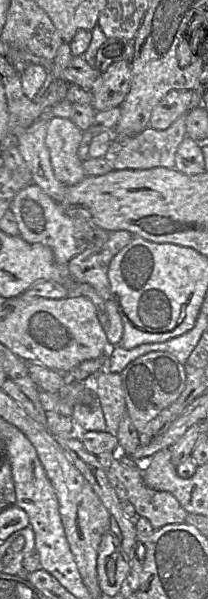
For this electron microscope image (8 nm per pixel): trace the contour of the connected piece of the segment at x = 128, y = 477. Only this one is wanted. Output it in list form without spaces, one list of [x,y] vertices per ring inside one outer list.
[[[120,446],[113,452],[104,452],[96,455],[103,467],[107,478],[120,500],[127,500],[134,505],[137,516],[147,518],[154,530],[167,524],[180,524],[185,522],[187,512],[179,501],[169,492],[157,491],[149,488],[143,481],[142,471],[138,467],[125,467],[119,462],[118,452]]]

